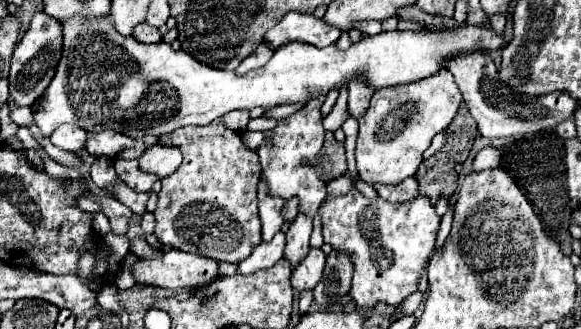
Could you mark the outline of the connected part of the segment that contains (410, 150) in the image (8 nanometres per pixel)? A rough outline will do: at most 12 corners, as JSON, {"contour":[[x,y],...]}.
{"contour":[[450,71],[378,89],[356,141],[360,179],[412,177],[462,101]]}

